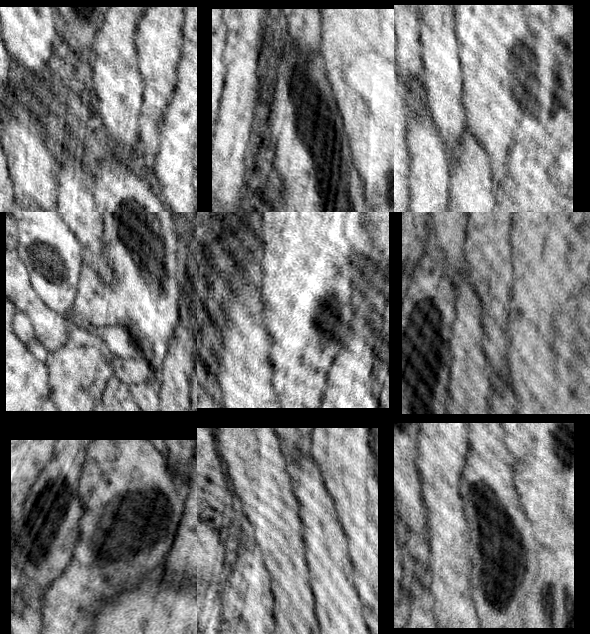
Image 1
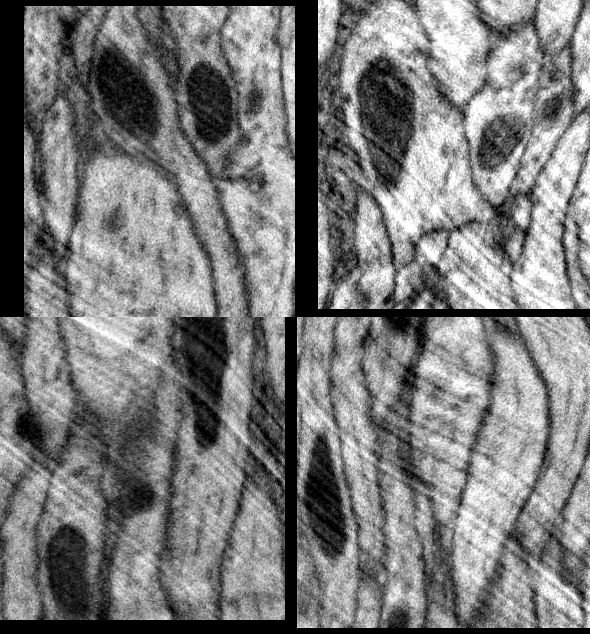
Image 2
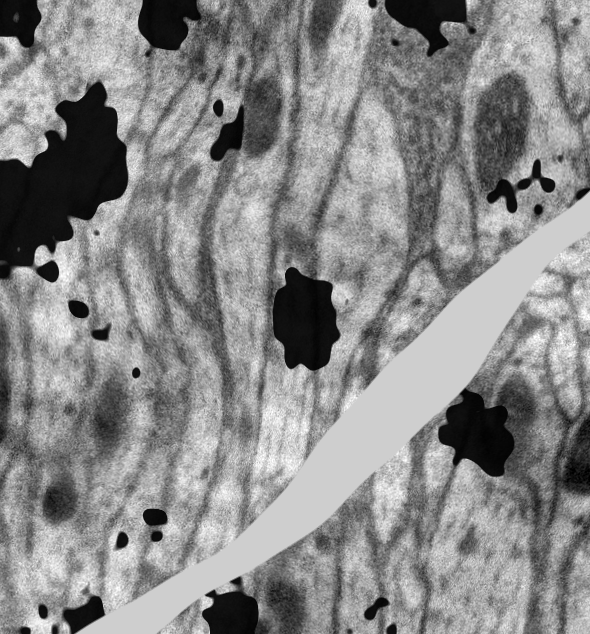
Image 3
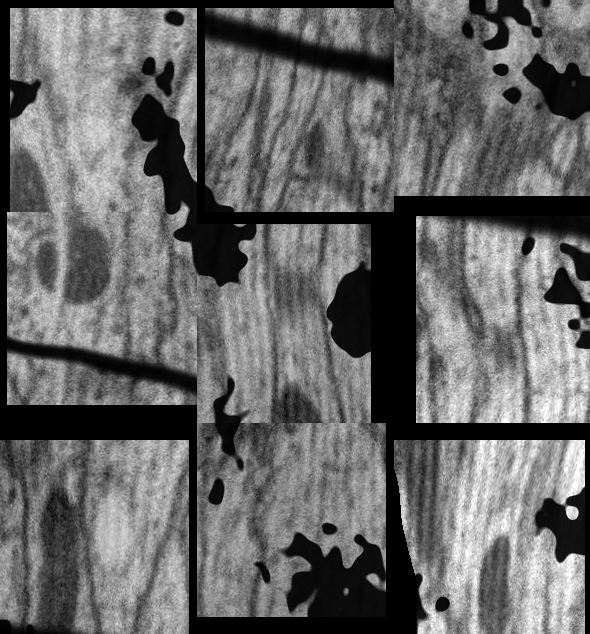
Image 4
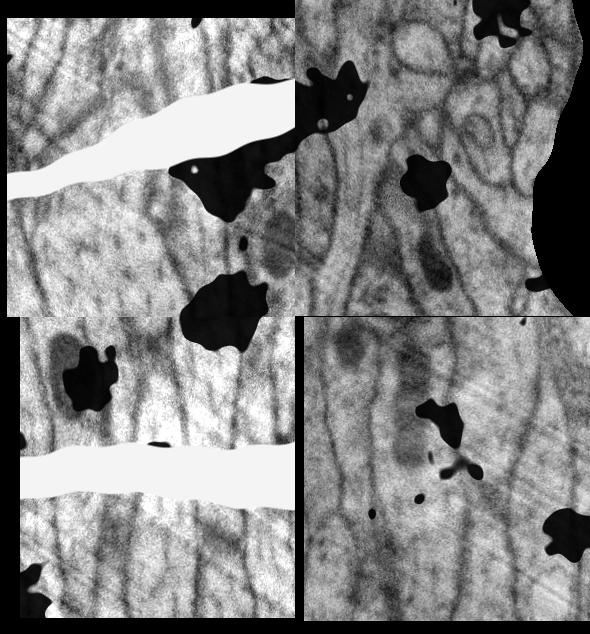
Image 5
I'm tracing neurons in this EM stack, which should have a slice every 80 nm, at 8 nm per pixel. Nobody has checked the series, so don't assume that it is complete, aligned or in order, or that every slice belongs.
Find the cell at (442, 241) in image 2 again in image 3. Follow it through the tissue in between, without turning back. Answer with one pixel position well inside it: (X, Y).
(543, 283)

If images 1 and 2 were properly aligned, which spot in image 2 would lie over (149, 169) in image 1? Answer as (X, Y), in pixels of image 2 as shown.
(346, 42)

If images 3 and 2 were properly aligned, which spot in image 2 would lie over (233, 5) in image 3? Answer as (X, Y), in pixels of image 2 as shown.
(70, 374)

